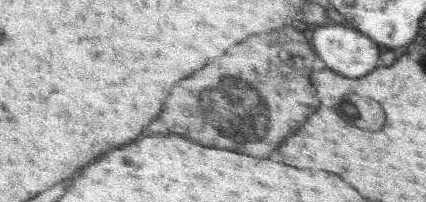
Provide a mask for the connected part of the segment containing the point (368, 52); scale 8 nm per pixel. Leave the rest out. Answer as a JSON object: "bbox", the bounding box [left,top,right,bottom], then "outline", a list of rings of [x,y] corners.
{"bbox":[311,22,380,76],"outline":[[[330,22],[329,24],[317,25],[311,29],[311,39],[318,56],[330,70],[342,74],[342,76],[364,76],[380,66],[380,48],[372,38],[360,34],[354,27]]]}

